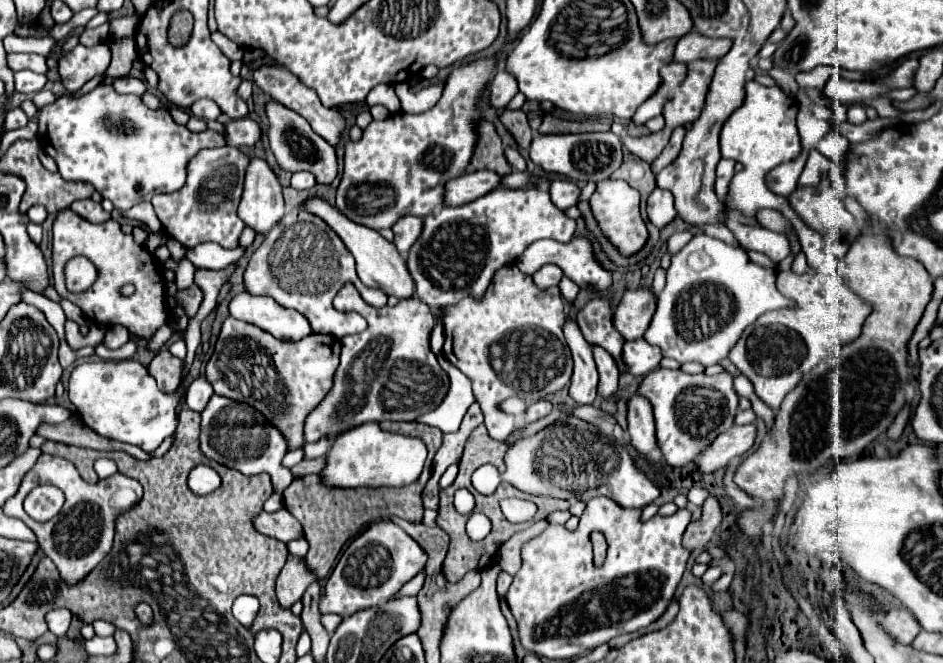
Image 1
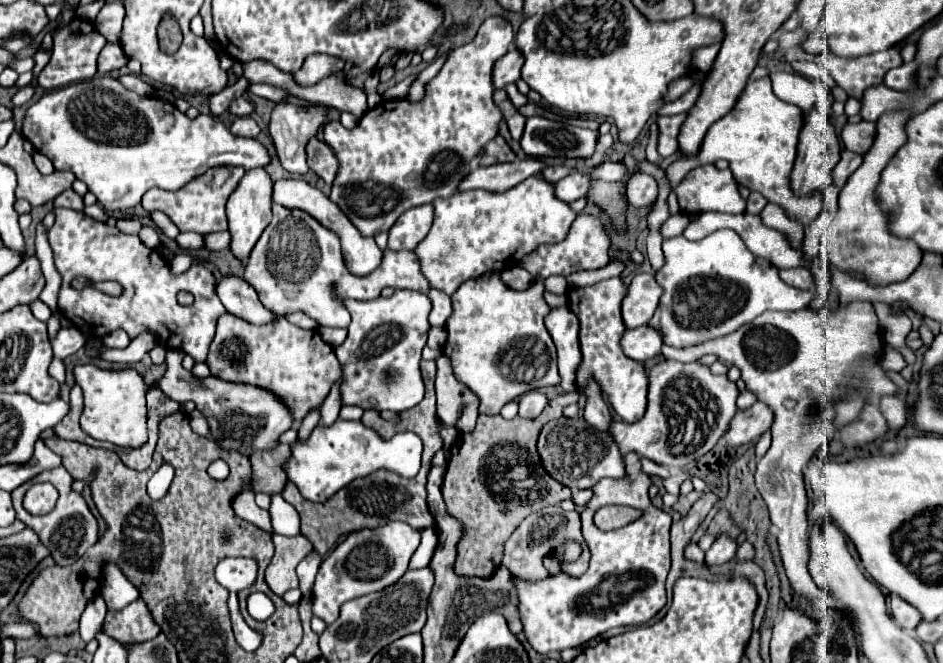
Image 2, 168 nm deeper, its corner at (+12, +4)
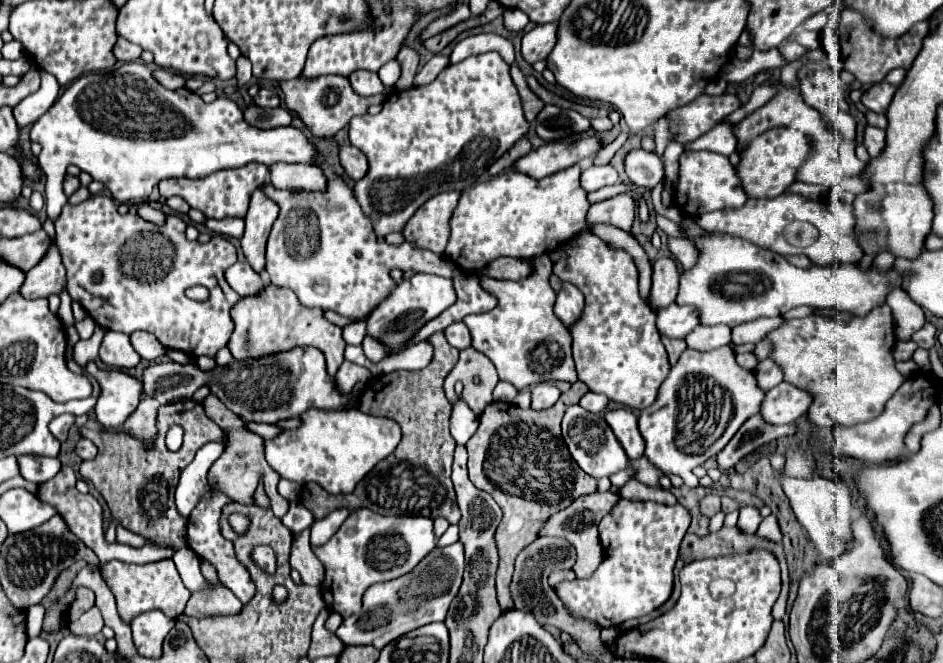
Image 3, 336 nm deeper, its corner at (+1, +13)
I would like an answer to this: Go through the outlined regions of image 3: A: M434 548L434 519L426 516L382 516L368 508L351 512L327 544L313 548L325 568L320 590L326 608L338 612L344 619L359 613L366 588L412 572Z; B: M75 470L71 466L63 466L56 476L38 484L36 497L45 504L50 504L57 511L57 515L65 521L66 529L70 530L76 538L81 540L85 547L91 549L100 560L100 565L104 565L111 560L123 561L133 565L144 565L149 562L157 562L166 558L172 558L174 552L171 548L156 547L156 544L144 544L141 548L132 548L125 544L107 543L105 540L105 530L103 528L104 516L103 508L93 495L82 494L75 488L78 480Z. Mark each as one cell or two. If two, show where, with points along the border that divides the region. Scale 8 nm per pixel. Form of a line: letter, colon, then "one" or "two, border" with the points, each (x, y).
A: one
B: one

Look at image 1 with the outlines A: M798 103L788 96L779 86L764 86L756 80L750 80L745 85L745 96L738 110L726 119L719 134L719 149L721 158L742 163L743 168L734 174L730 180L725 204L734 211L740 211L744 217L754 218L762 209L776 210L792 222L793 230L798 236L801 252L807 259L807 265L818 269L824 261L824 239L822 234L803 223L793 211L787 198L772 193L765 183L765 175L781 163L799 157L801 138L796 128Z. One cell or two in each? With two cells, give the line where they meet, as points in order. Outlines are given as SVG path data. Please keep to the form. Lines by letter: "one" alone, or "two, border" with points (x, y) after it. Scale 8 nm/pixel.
A: one

